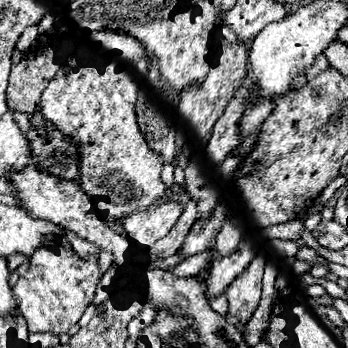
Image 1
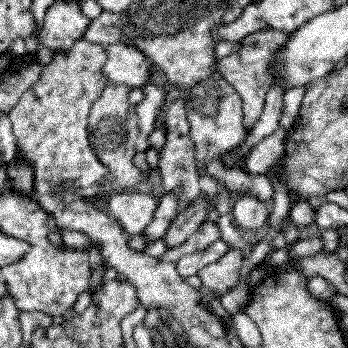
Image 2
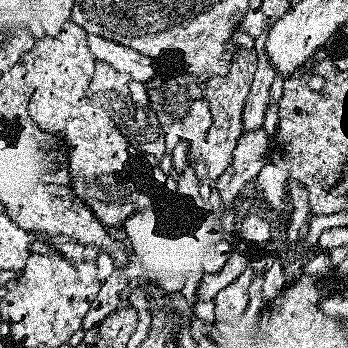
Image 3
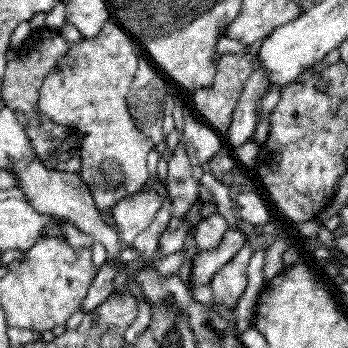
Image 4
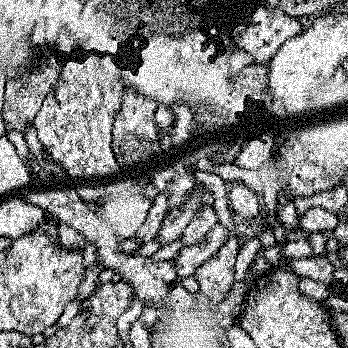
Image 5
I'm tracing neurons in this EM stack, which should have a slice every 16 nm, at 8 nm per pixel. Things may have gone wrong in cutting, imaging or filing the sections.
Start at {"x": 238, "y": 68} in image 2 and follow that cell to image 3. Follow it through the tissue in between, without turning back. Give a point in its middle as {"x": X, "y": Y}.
{"x": 227, "y": 95}

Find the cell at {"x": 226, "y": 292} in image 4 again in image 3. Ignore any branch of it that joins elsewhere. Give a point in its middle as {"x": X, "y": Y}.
{"x": 232, "y": 301}

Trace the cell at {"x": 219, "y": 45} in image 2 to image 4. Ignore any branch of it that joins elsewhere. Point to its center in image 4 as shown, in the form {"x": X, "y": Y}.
{"x": 225, "y": 46}

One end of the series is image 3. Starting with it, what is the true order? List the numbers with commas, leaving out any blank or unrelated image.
3, 4, 1, 5, 2

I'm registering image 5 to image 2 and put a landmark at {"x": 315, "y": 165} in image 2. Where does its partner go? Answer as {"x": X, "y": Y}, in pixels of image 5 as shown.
{"x": 304, "y": 161}

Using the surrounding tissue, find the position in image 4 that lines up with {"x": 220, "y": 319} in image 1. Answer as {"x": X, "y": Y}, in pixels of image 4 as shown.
{"x": 206, "y": 309}

